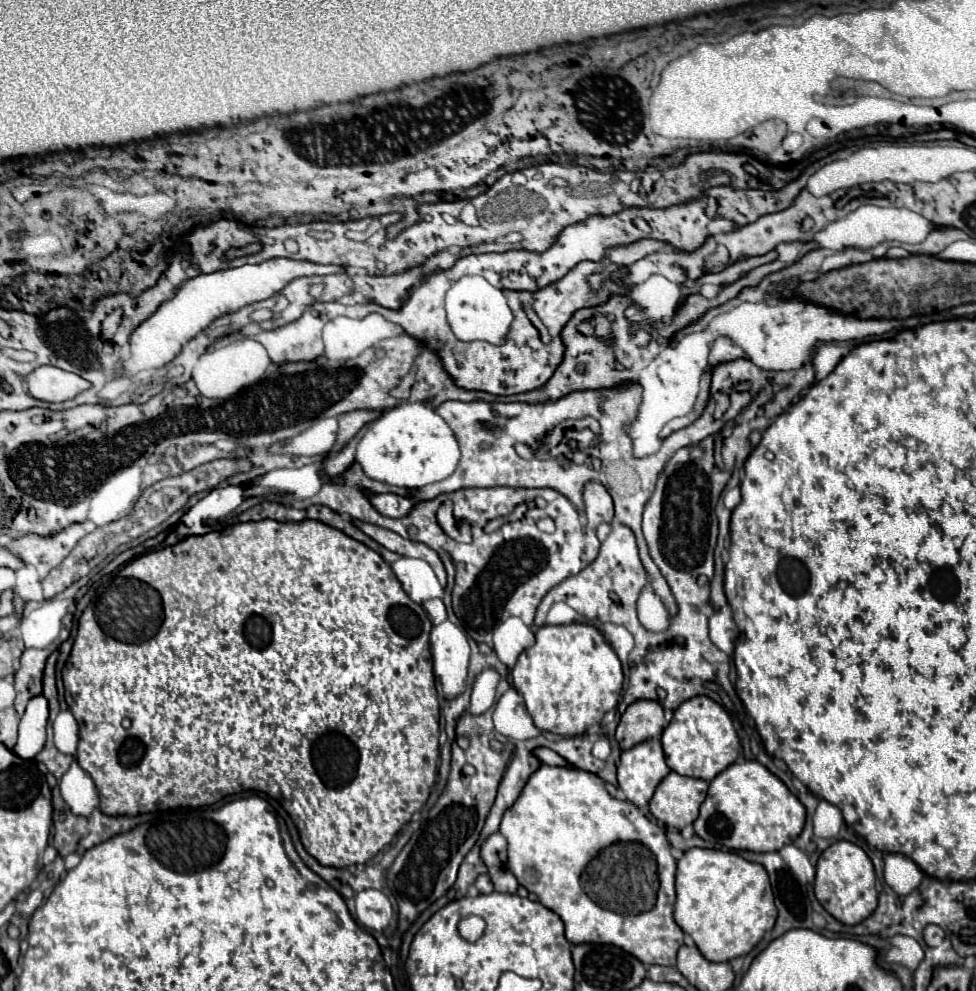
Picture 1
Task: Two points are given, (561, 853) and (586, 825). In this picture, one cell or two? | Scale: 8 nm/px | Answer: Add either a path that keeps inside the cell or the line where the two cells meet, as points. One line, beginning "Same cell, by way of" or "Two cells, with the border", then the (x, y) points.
Same cell, by way of (575, 846)

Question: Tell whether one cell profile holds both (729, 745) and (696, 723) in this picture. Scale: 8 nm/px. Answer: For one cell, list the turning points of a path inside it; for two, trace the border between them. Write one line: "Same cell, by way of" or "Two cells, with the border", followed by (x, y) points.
Same cell, by way of (711, 734)

